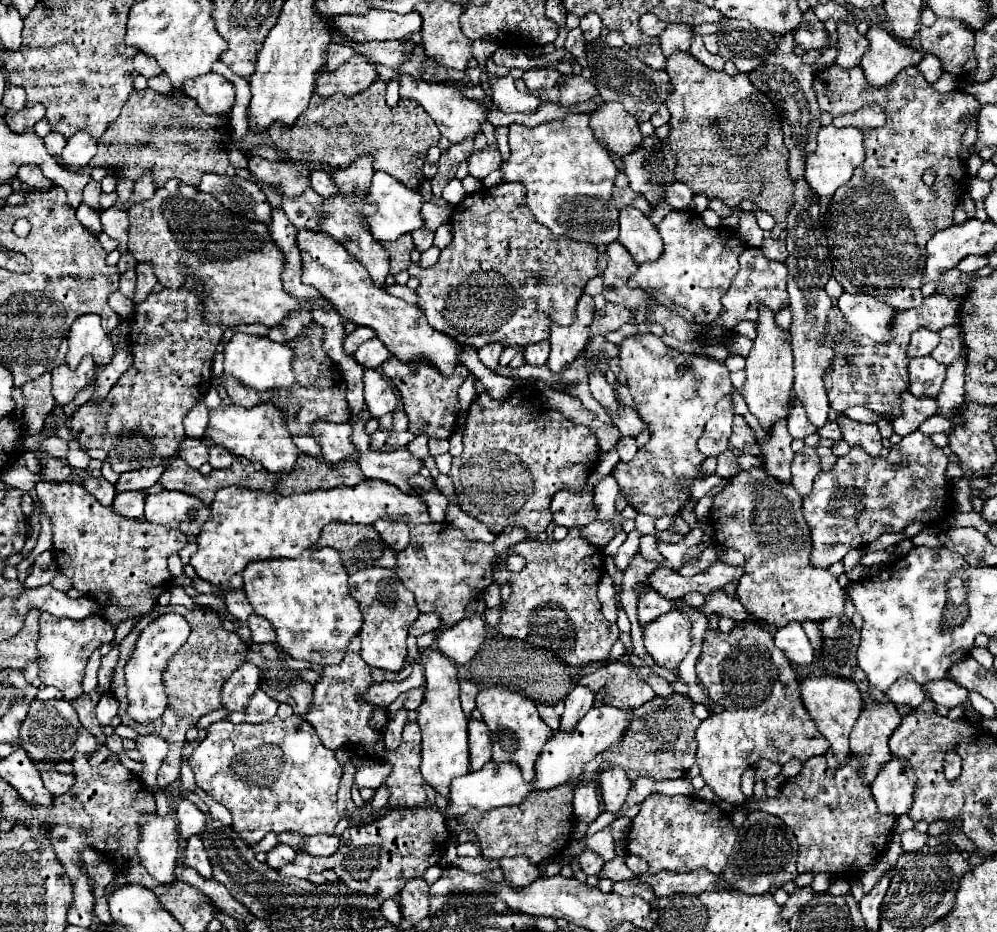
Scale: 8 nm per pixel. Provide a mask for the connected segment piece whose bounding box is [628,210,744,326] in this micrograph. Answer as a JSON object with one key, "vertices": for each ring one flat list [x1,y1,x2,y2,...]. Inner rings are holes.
{"vertices":[[670,210,656,230,664,242,664,252,658,260,640,264,628,278,628,286,644,290,656,304,668,306,686,322,712,326,722,310,720,298,738,272,738,256,744,252,744,244,732,228,708,228,692,210]]}

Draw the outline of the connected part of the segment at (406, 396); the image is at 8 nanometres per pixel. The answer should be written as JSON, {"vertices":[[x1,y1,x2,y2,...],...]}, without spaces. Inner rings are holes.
{"vertices":[[390,358,388,362,382,364,382,370,400,390,404,412,410,420,410,426,408,426,410,432,414,432,414,434,426,432,428,436,434,436,434,438,448,438,454,432,458,414,460,414,458,388,470,374,466,370,466,366,460,366,460,370,456,370,456,374,452,378,444,378,444,376,436,374,436,370,432,370,432,366,404,366,398,358]]}

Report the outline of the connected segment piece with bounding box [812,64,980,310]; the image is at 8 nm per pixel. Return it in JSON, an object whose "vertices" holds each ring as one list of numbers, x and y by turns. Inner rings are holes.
{"vertices":[[832,64,814,76,812,86,816,92,820,112,828,112,832,116,856,112,870,102,876,102,886,110,886,124,876,130,866,130,864,144,868,150,874,152,874,156,866,156,864,166,856,170,852,182,848,182,848,186,842,186,840,190,836,190,832,198,828,198,826,210,822,214,824,228,828,234,832,276,842,284,846,292,870,294,896,310,916,308,924,300,920,286,926,262,926,244,932,238,932,234,950,228,954,224,952,210,964,194,962,186,968,184,966,180,968,172,960,160,960,142,966,128,966,122,962,122,962,118,966,114,978,114,980,102,970,94,962,94,960,90,956,92,952,90,946,94,938,92,930,82,926,82,926,78,916,66,902,70,888,86,874,88,868,86,862,74,862,66,846,70,842,66],[926,170,934,170,936,196,932,196,932,186,926,186,922,182,922,174]]}

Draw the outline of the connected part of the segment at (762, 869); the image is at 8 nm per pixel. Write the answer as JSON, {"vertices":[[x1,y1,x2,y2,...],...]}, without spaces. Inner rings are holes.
{"vertices":[[762,810,750,812,744,822,744,828,738,832,736,850,732,850,732,858,728,860,724,872,720,874,720,888,740,890,746,894,764,894,772,886,778,888,784,882,790,882,798,876,796,852,798,852,796,838,792,830,788,830,788,826,780,822,780,818,774,818,772,814]]}

